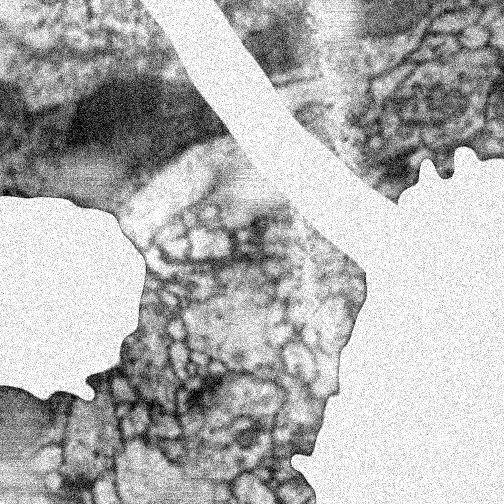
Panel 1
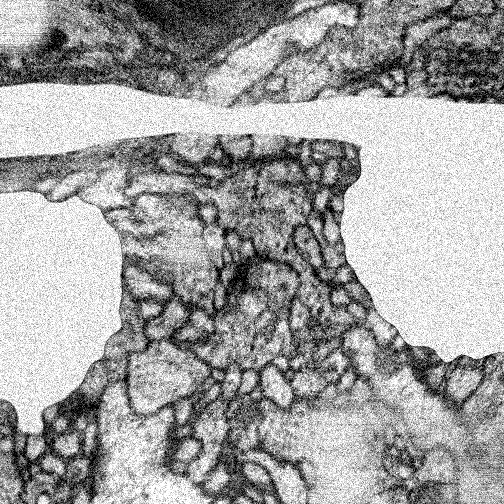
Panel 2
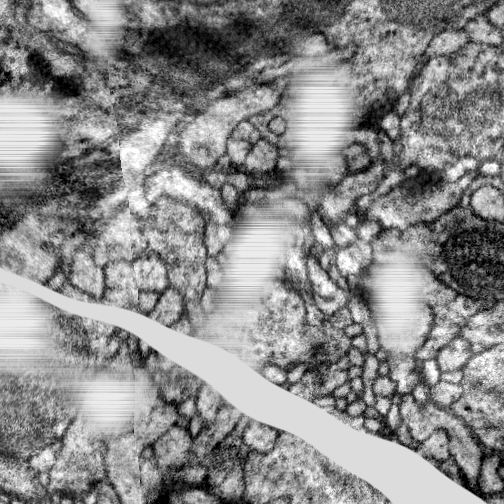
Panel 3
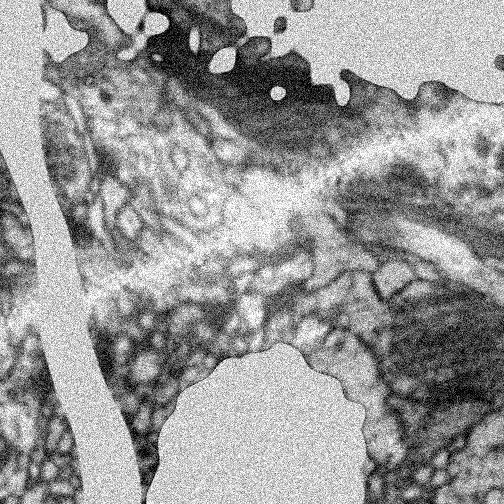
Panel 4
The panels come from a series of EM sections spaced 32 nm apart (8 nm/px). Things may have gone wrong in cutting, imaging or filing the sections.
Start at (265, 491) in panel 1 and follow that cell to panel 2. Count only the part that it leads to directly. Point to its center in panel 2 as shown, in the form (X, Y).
(273, 384)

